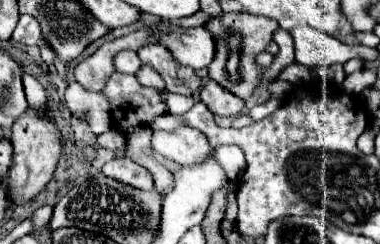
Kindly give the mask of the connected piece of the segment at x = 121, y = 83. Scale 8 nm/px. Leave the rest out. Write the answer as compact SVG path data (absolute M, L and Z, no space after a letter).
M114 73L102 93L110 103L114 127L124 135L132 129L146 129L156 117L168 113L164 91L142 87L134 75Z

